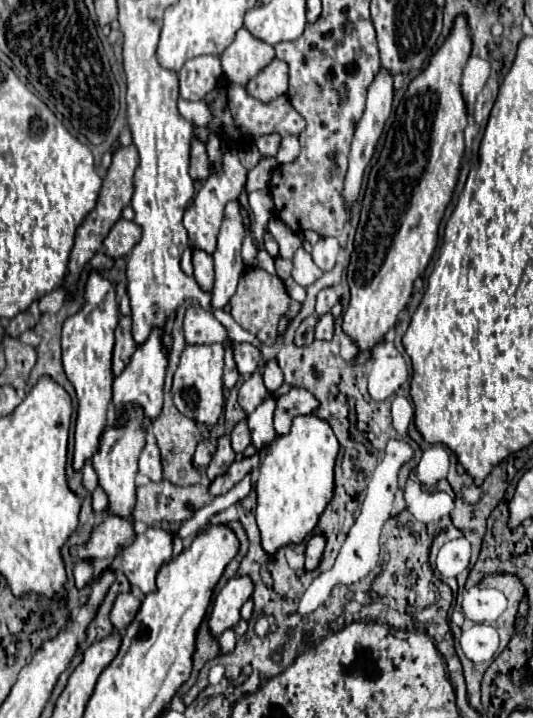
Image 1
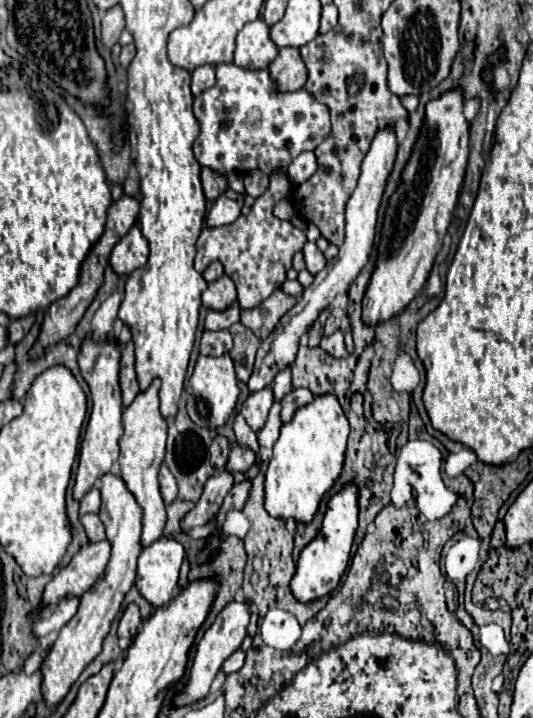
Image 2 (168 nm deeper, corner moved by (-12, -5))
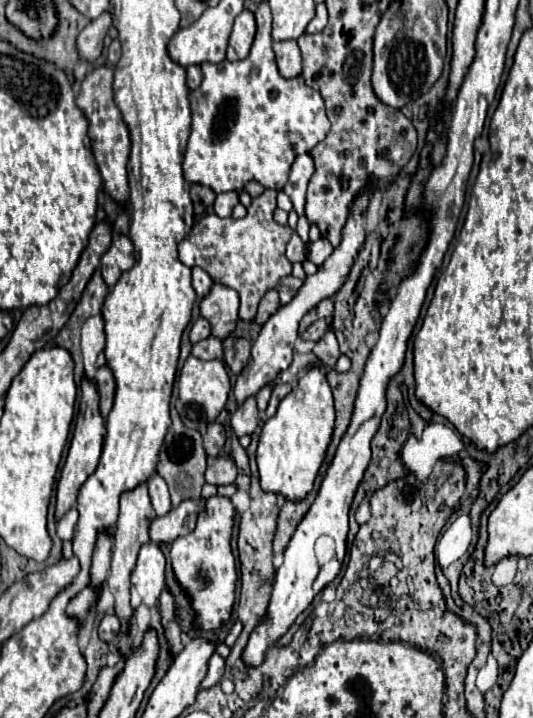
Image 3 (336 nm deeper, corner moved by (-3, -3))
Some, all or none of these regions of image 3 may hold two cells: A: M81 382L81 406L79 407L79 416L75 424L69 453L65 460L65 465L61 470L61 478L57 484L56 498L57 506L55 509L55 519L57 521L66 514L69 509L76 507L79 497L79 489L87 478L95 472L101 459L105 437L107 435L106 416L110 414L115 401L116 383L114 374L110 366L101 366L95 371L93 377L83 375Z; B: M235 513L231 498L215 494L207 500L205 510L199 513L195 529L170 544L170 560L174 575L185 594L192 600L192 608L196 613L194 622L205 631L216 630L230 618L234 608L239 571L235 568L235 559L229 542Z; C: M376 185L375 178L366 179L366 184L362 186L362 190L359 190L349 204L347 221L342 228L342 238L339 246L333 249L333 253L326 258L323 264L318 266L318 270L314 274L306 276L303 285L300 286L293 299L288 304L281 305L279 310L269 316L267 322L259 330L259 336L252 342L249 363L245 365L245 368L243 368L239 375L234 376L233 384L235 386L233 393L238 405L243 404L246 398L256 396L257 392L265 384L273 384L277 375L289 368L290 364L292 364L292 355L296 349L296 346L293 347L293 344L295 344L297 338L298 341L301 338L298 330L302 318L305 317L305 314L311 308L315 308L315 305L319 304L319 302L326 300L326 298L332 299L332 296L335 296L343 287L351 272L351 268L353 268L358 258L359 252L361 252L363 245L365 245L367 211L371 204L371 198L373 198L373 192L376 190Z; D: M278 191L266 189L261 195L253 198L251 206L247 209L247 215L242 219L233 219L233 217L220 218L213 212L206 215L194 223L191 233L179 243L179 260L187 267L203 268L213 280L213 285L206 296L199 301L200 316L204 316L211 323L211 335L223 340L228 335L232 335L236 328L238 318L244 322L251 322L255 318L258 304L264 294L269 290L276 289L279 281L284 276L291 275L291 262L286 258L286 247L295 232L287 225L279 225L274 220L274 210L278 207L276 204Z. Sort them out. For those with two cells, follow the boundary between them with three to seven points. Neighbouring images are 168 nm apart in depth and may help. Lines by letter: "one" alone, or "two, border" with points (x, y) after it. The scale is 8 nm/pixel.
A: two, border (92, 377), (99, 394), (98, 408), (105, 417)
B: one
C: one
D: two, border (213, 282), (217, 281), (228, 285), (235, 291), (239, 299), (238, 317)

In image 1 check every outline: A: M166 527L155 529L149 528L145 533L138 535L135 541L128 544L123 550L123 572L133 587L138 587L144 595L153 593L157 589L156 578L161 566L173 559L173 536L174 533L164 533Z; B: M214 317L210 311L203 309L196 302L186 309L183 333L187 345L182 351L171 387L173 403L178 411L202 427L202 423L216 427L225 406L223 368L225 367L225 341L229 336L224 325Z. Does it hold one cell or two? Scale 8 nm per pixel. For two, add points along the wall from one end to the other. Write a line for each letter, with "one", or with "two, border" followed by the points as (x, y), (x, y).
A: one
B: two, border (224, 344), (222, 342), (212, 342), (187, 345)

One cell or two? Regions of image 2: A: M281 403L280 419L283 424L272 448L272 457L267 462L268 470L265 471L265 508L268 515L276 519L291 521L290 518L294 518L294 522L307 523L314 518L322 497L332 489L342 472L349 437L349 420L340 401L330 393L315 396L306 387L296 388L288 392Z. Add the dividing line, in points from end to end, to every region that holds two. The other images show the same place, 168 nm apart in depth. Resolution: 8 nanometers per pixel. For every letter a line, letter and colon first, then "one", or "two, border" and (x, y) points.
A: two, border (314, 395), (308, 403), (302, 405), (289, 420), (283, 423)

